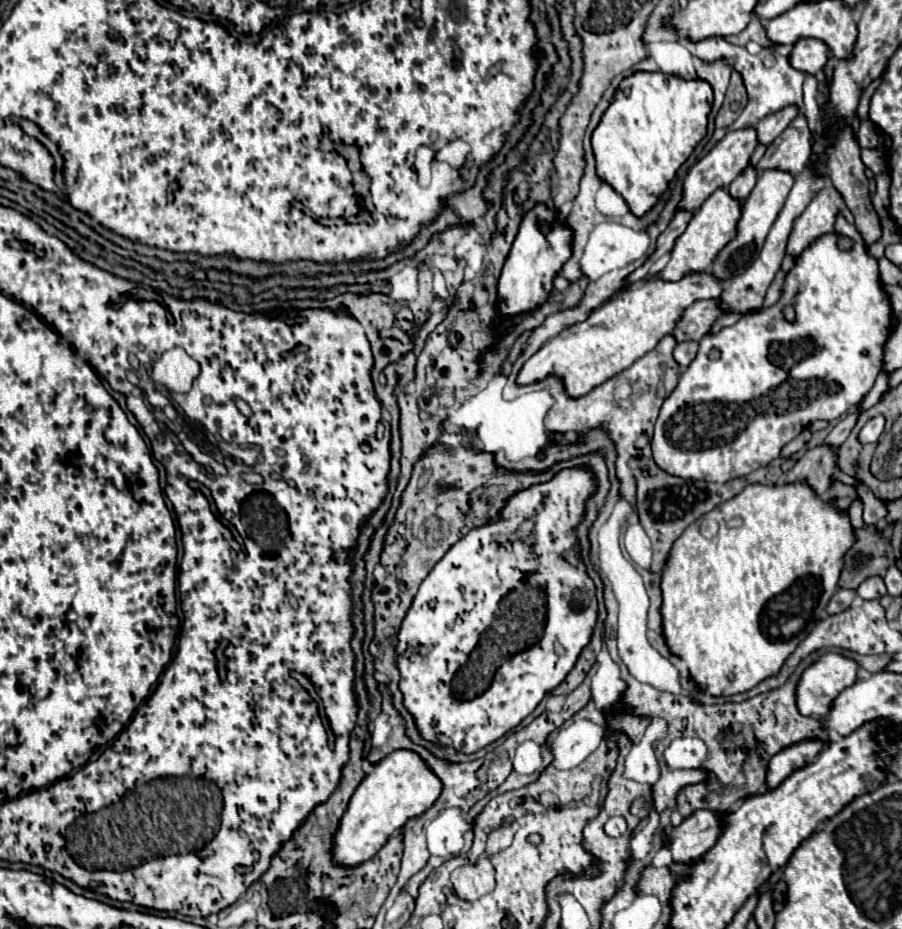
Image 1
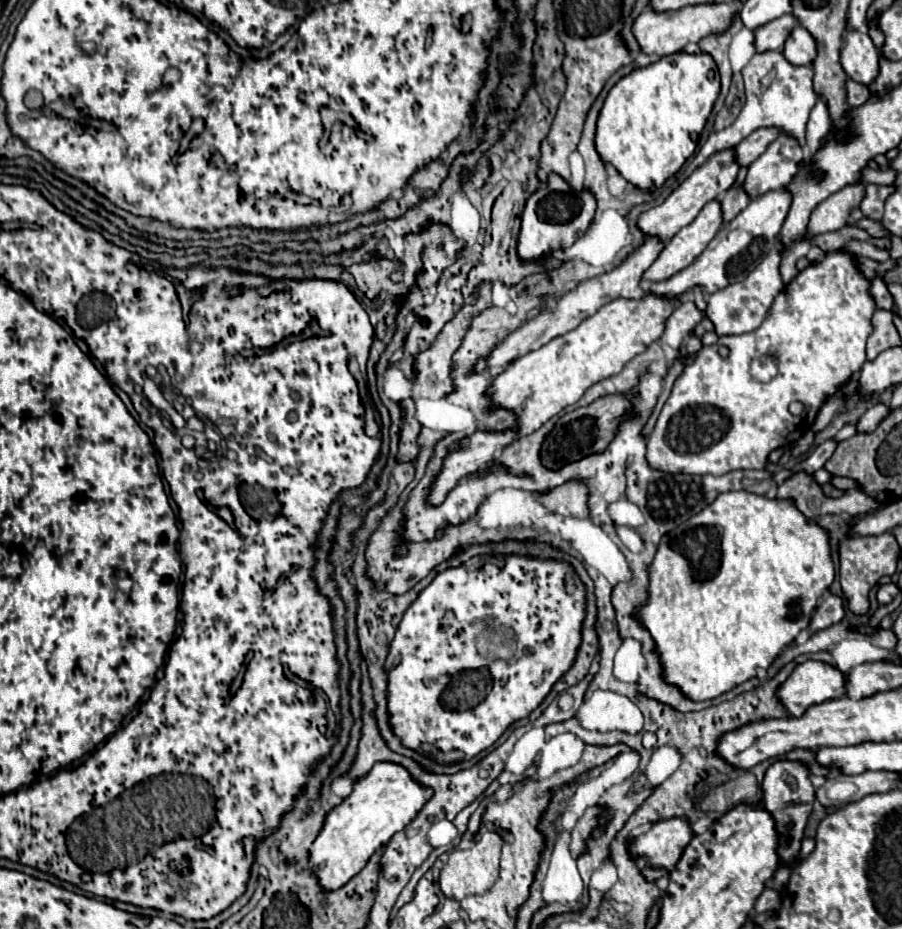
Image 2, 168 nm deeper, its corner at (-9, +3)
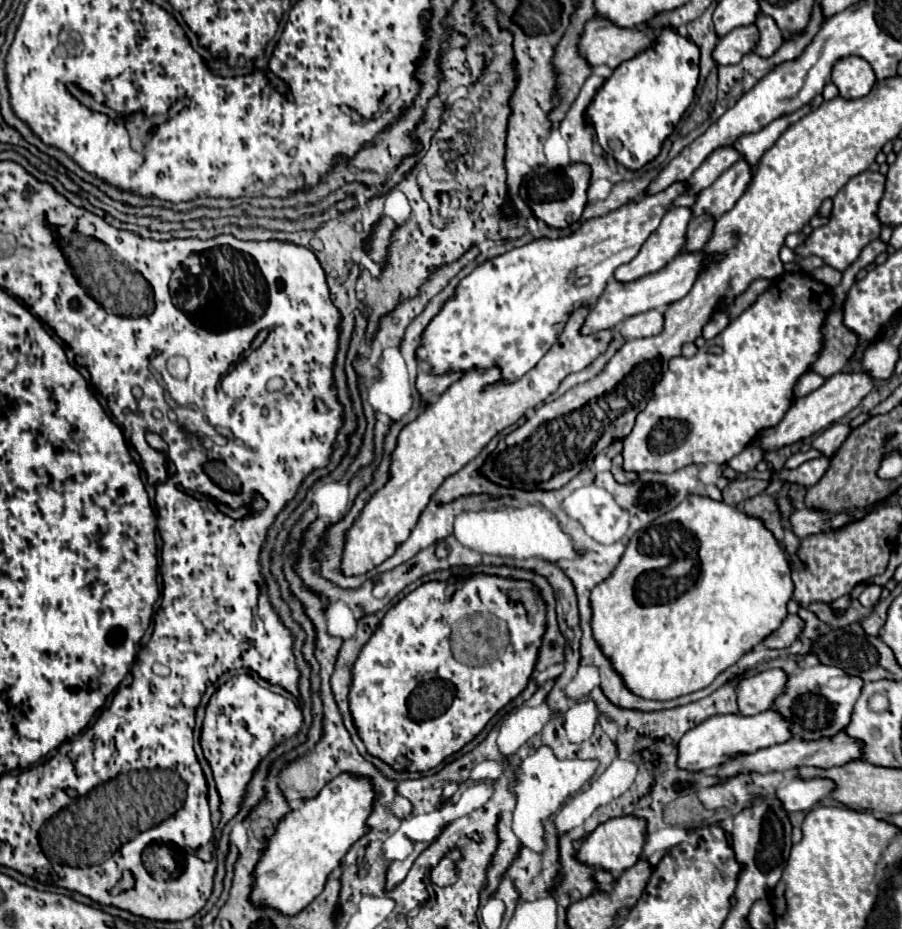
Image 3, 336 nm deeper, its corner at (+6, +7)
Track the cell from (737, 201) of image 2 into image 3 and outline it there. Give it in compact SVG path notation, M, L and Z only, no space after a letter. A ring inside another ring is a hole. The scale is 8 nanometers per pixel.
M702 215L700 219L692 219L686 229L686 241L682 251L700 253L704 249L704 243L712 235L712 227L714 227L714 219L708 219L708 215Z

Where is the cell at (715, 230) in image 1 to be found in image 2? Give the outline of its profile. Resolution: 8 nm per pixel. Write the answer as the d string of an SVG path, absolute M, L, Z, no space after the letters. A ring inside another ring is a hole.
M717 199L709 201L697 219L683 227L661 251L657 261L643 273L647 281L665 281L689 267L709 245L709 241L717 235L723 225L721 203Z

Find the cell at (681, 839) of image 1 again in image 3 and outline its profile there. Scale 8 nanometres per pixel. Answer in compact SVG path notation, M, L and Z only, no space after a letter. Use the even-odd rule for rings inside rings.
M620 817L620 819L610 819L602 825L598 825L592 833L588 833L580 847L576 847L574 857L580 863L586 863L590 867L602 867L604 871L610 871L612 875L620 875L620 871L632 867L644 849L644 819L636 819L636 817Z

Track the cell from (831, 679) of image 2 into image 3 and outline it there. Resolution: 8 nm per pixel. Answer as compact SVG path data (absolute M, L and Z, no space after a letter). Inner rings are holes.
M780 669L762 671L742 679L736 685L736 703L740 715L758 715L762 711L772 709L772 699L780 695L780 687L784 687L784 679L786 673Z

